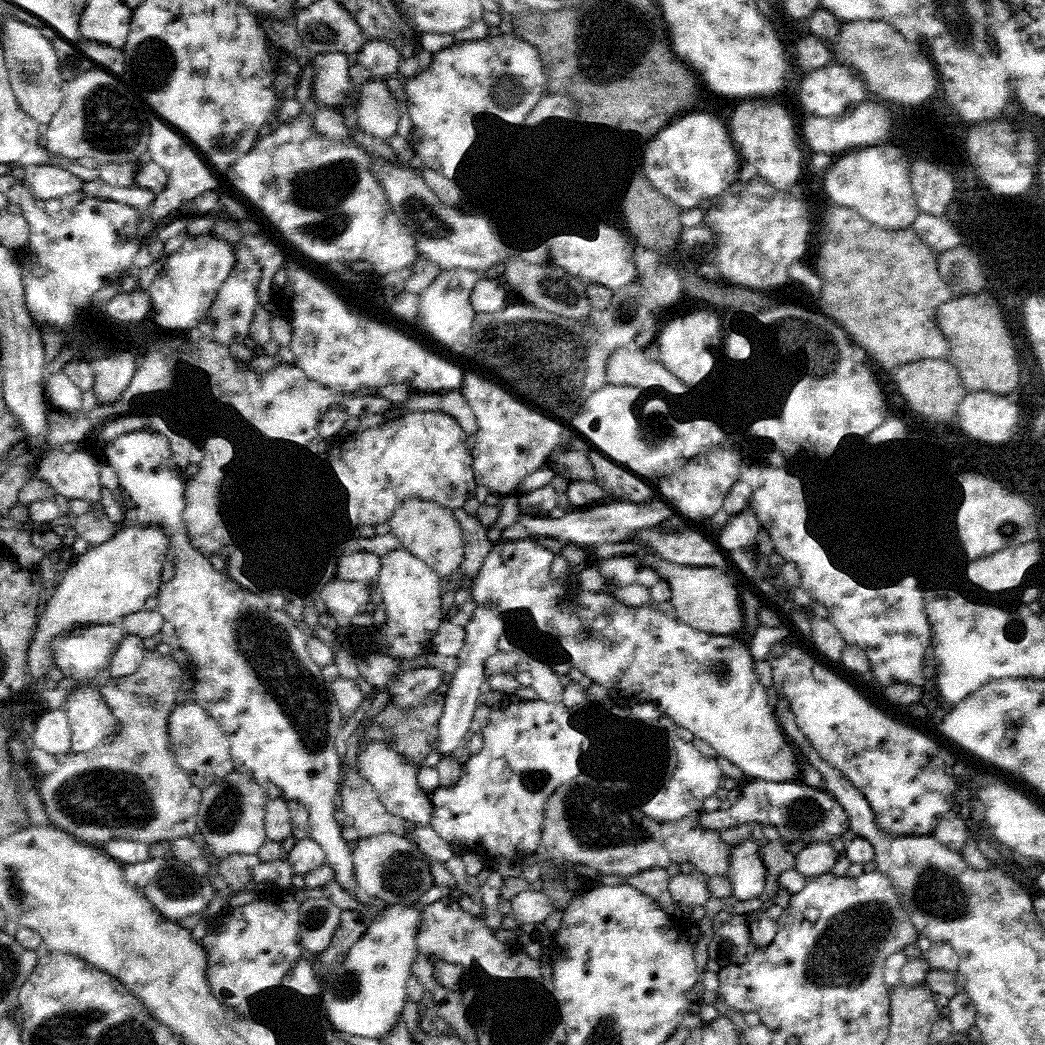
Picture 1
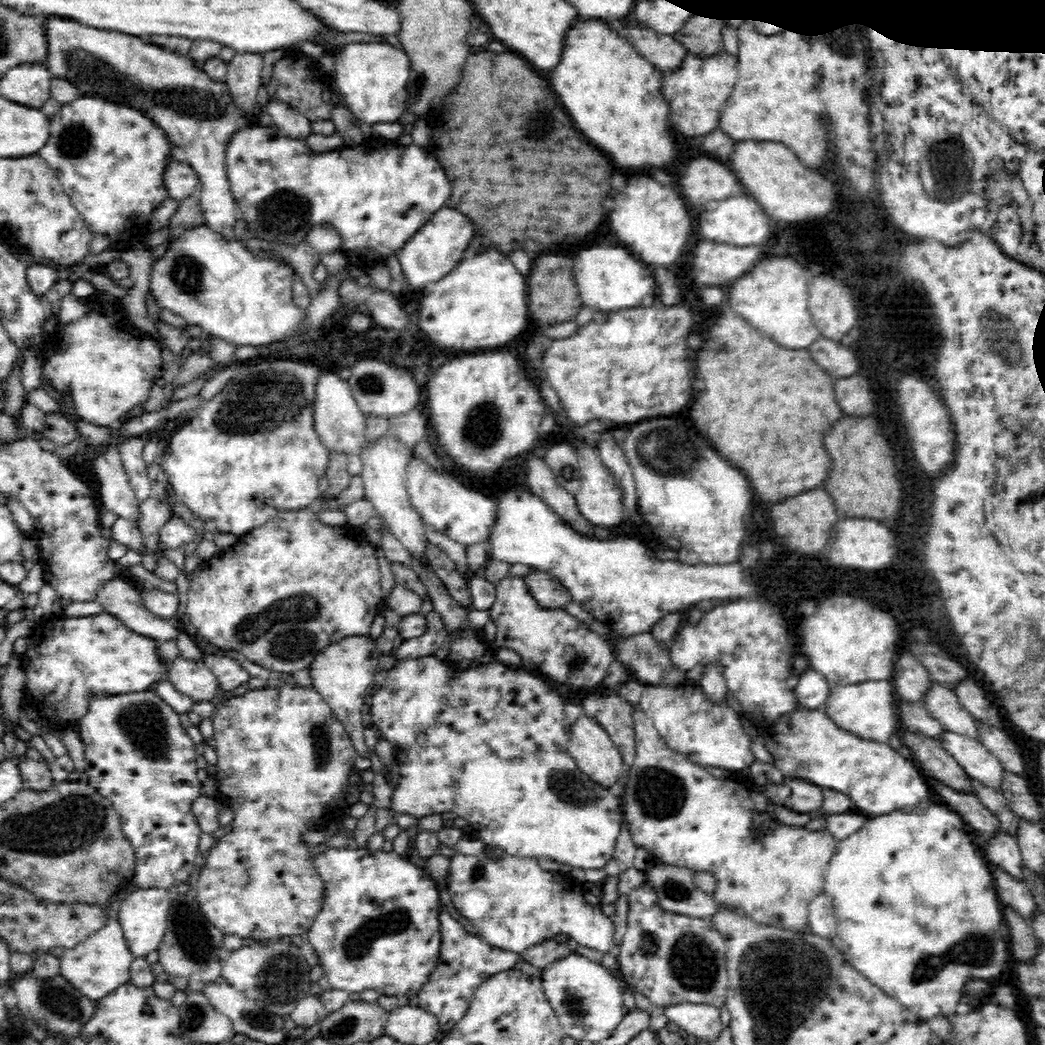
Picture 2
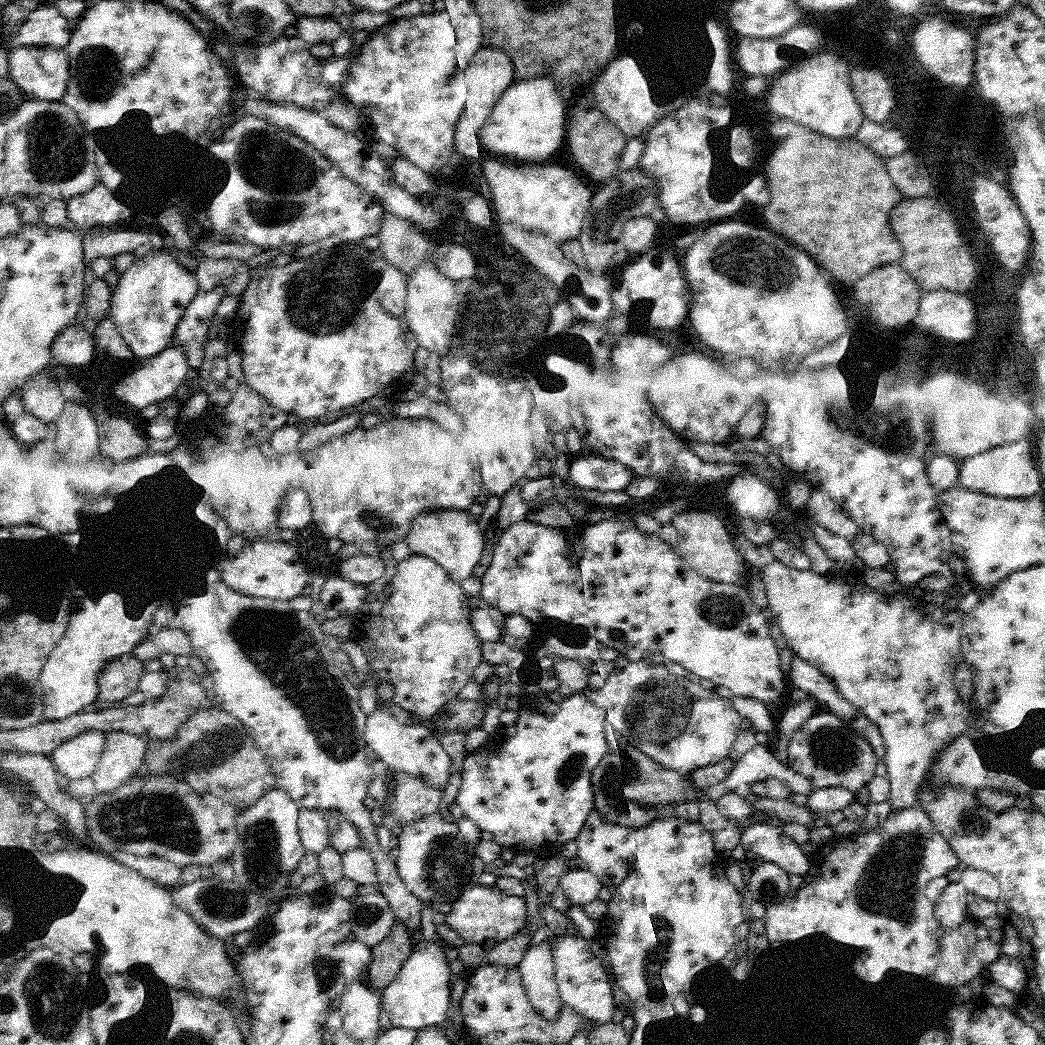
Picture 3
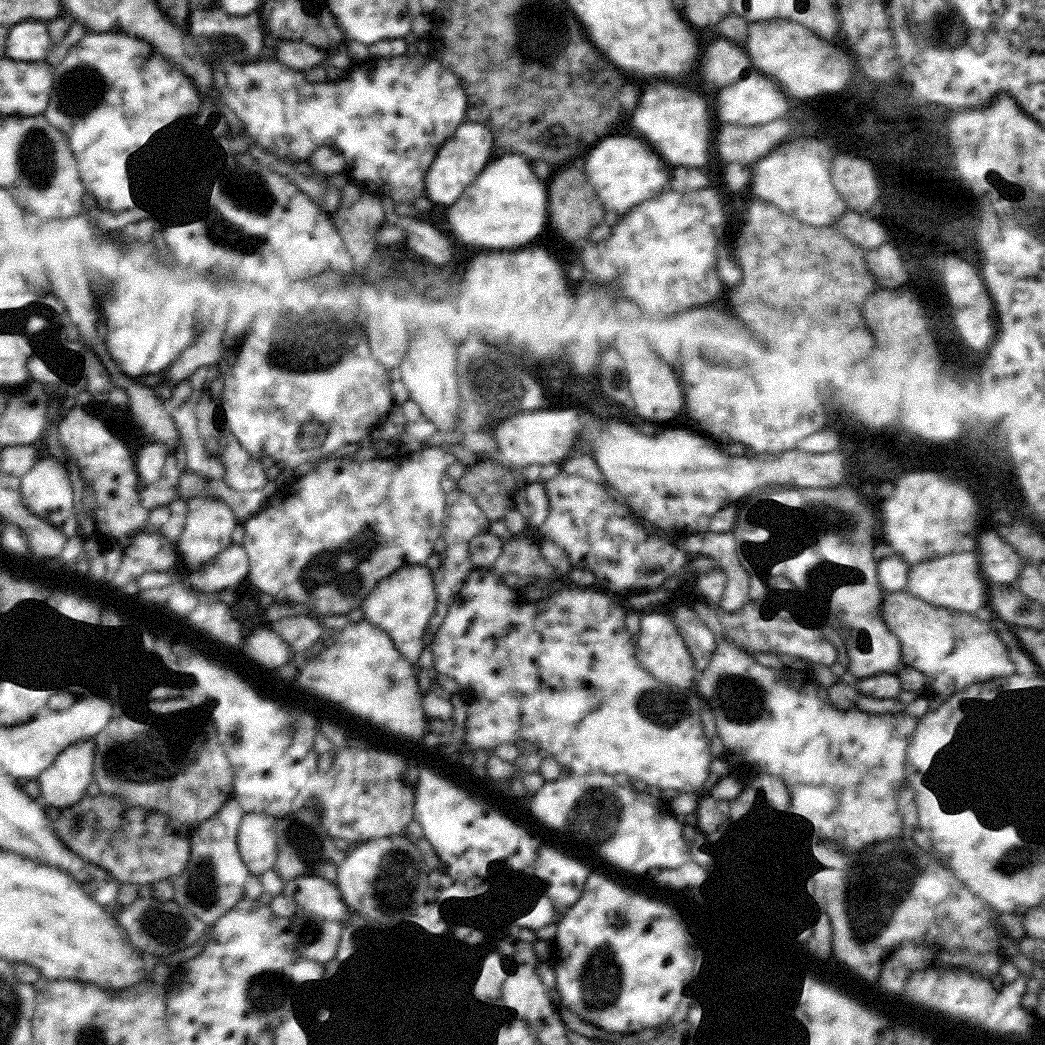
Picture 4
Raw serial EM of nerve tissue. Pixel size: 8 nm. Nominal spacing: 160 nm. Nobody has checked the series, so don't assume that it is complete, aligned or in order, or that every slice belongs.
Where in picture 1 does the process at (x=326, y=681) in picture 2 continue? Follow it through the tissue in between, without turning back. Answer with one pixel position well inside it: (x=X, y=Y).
(x=423, y=528)

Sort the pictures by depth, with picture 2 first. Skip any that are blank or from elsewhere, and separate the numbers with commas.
2, 4, 3, 1

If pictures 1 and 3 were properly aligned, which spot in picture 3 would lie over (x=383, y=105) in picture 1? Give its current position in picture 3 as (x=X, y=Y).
(x=338, y=85)

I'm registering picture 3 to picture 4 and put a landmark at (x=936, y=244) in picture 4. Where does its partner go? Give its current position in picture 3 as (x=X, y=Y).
(x=949, y=152)

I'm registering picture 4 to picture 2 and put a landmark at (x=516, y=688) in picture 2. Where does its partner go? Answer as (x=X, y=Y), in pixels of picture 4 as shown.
(x=584, y=606)

